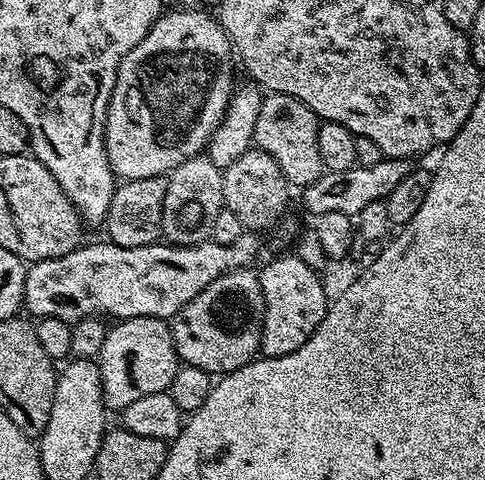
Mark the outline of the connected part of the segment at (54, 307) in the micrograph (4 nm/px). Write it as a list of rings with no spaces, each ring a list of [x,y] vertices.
[[[246,233],[233,243],[213,243],[205,241],[189,247],[169,245],[157,241],[141,247],[123,247],[107,241],[88,243],[75,247],[62,257],[54,257],[46,261],[38,261],[28,267],[26,273],[26,289],[24,290],[24,307],[29,316],[36,319],[58,317],[58,321],[75,324],[93,317],[107,317],[112,321],[133,319],[134,317],[154,317],[155,319],[171,320],[185,305],[194,301],[210,281],[214,281],[227,271],[244,269],[256,255],[260,243],[255,234]]]

